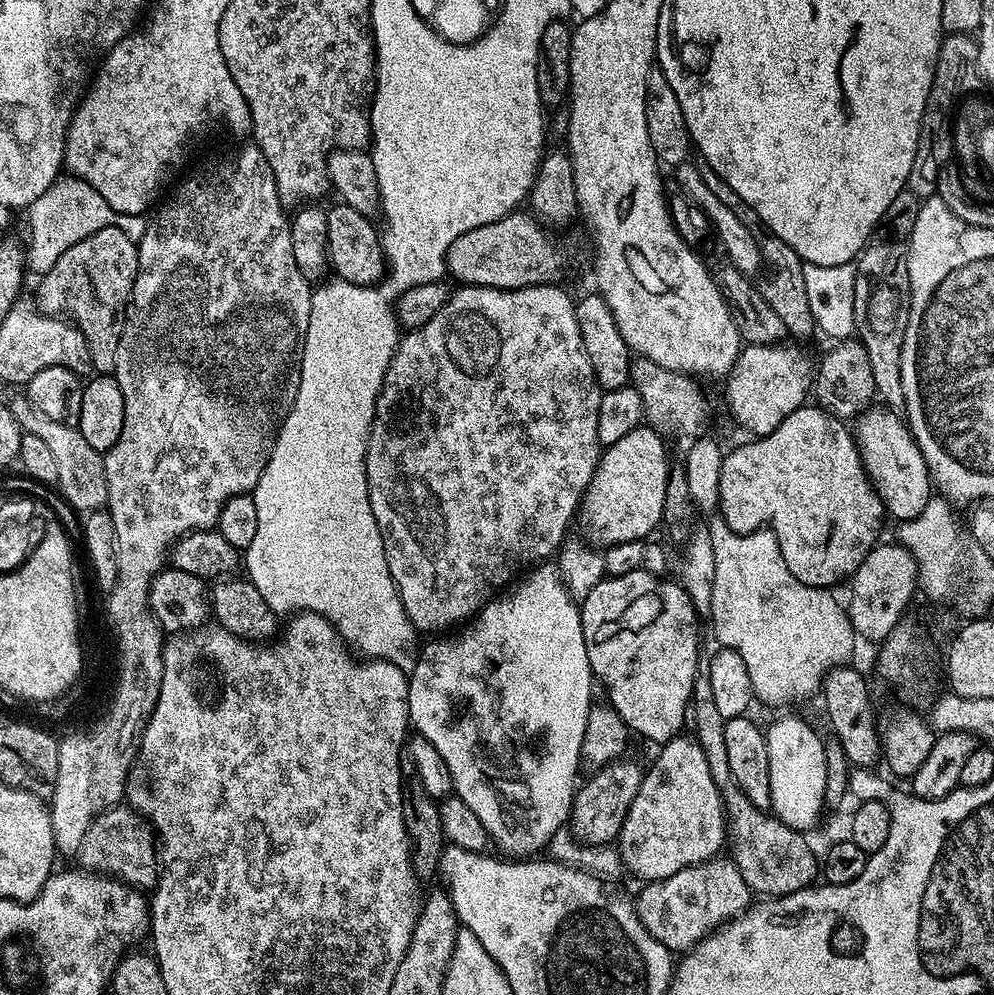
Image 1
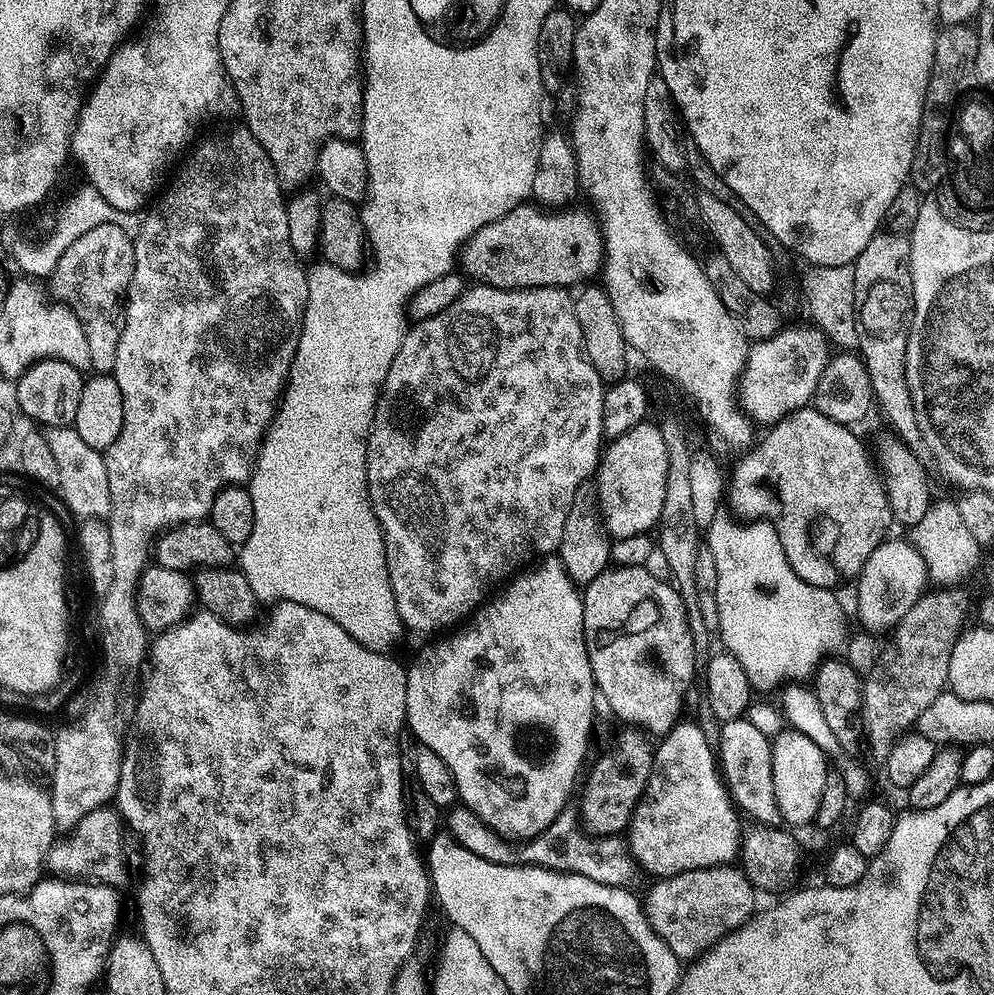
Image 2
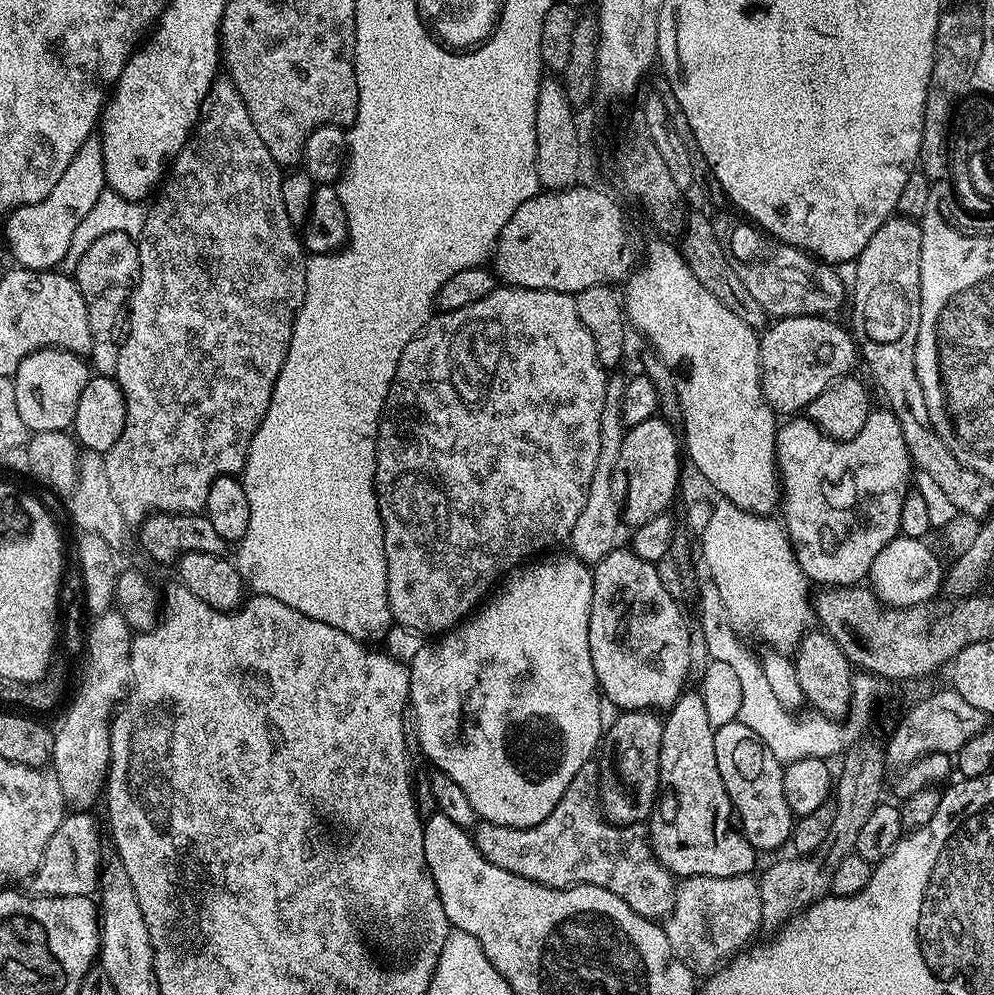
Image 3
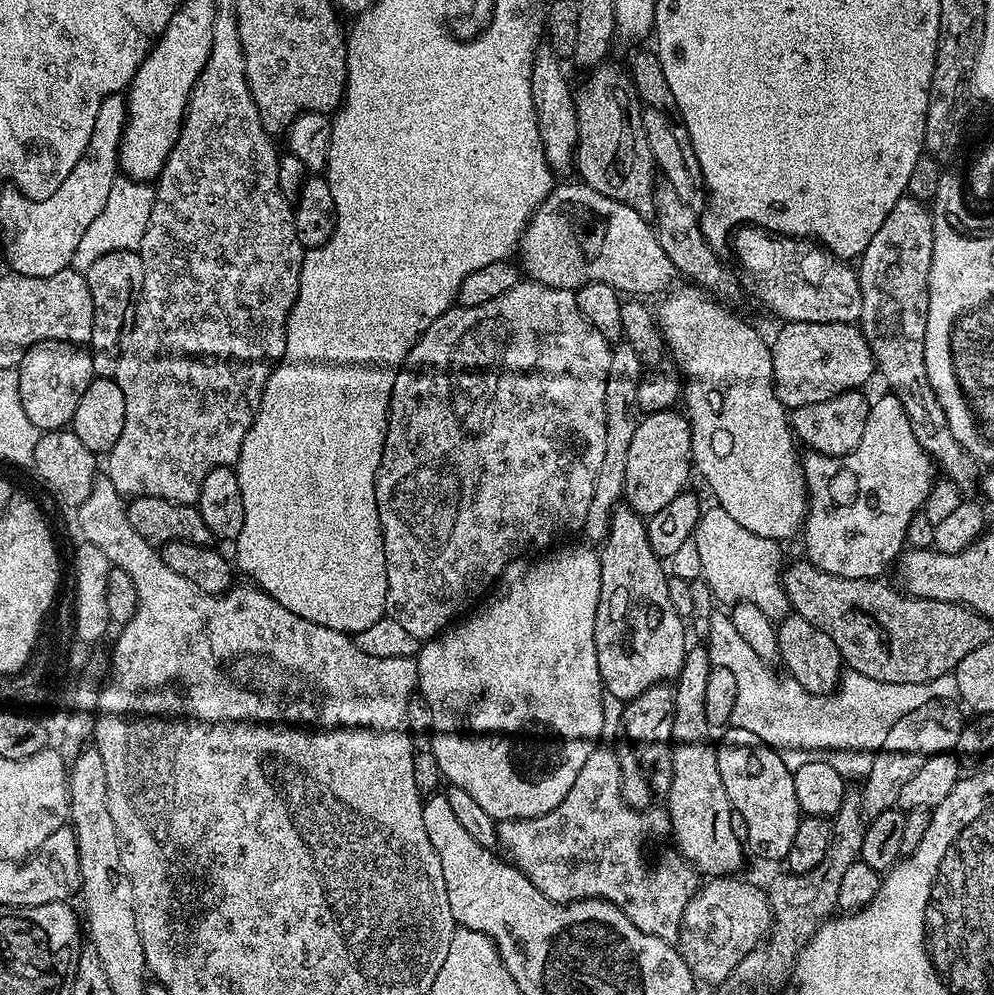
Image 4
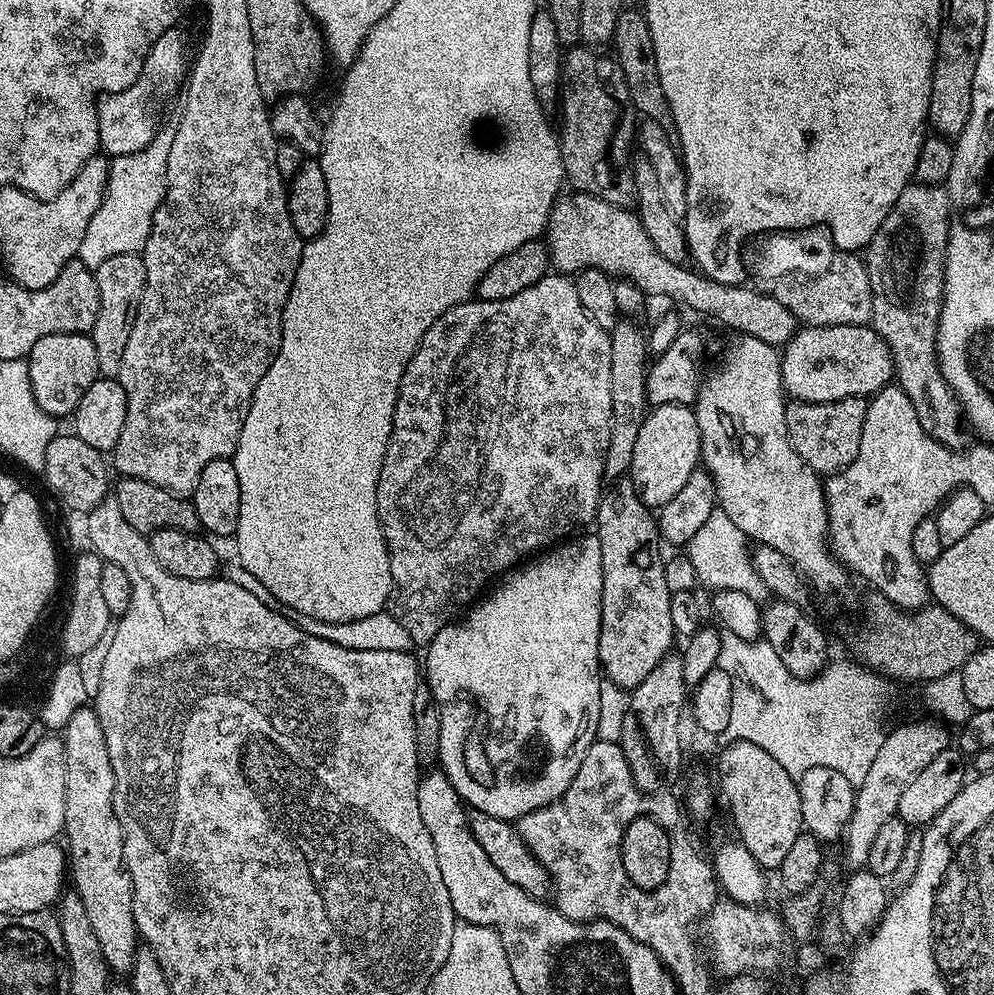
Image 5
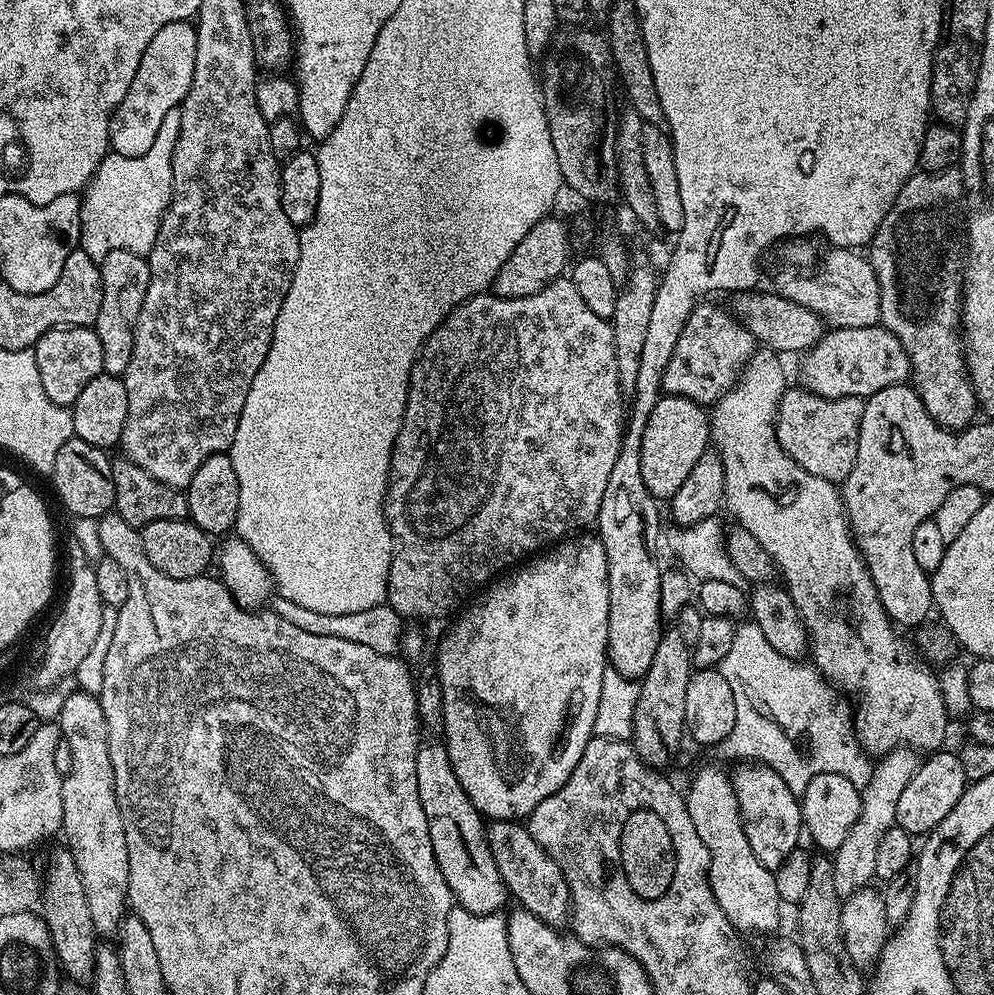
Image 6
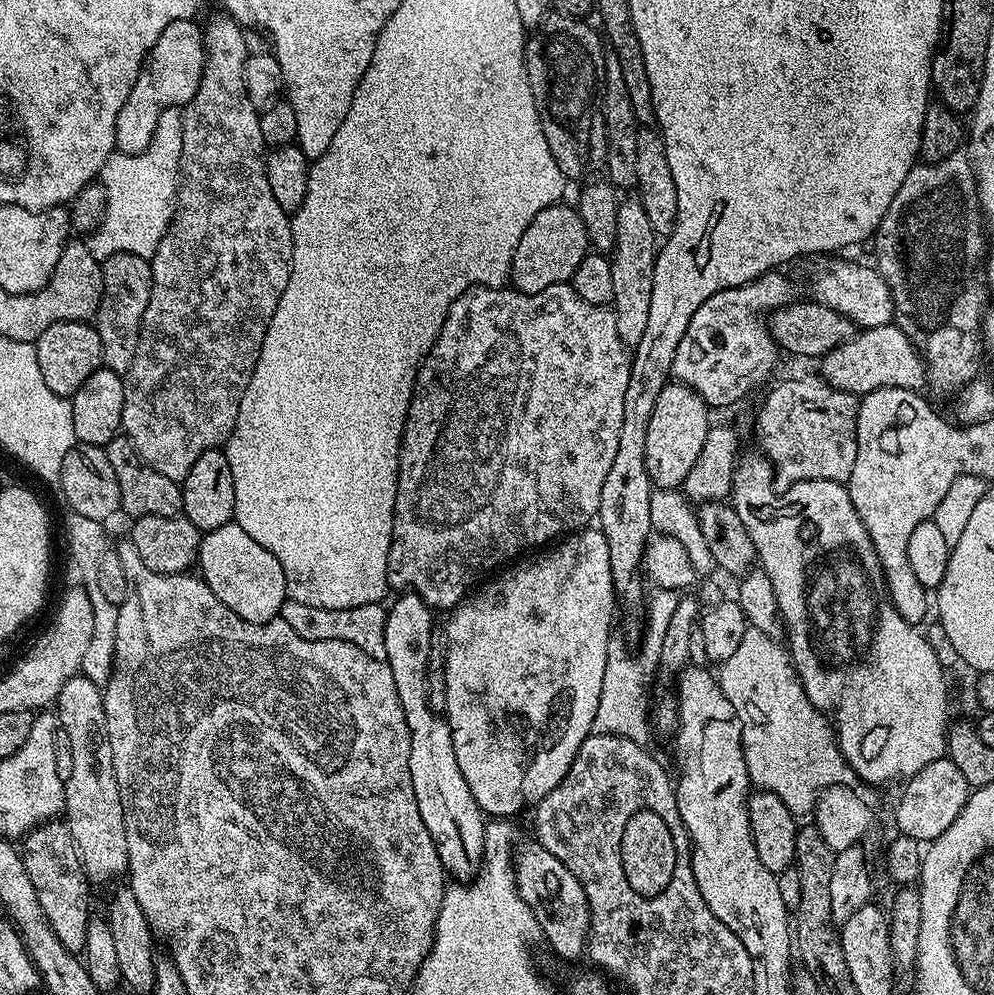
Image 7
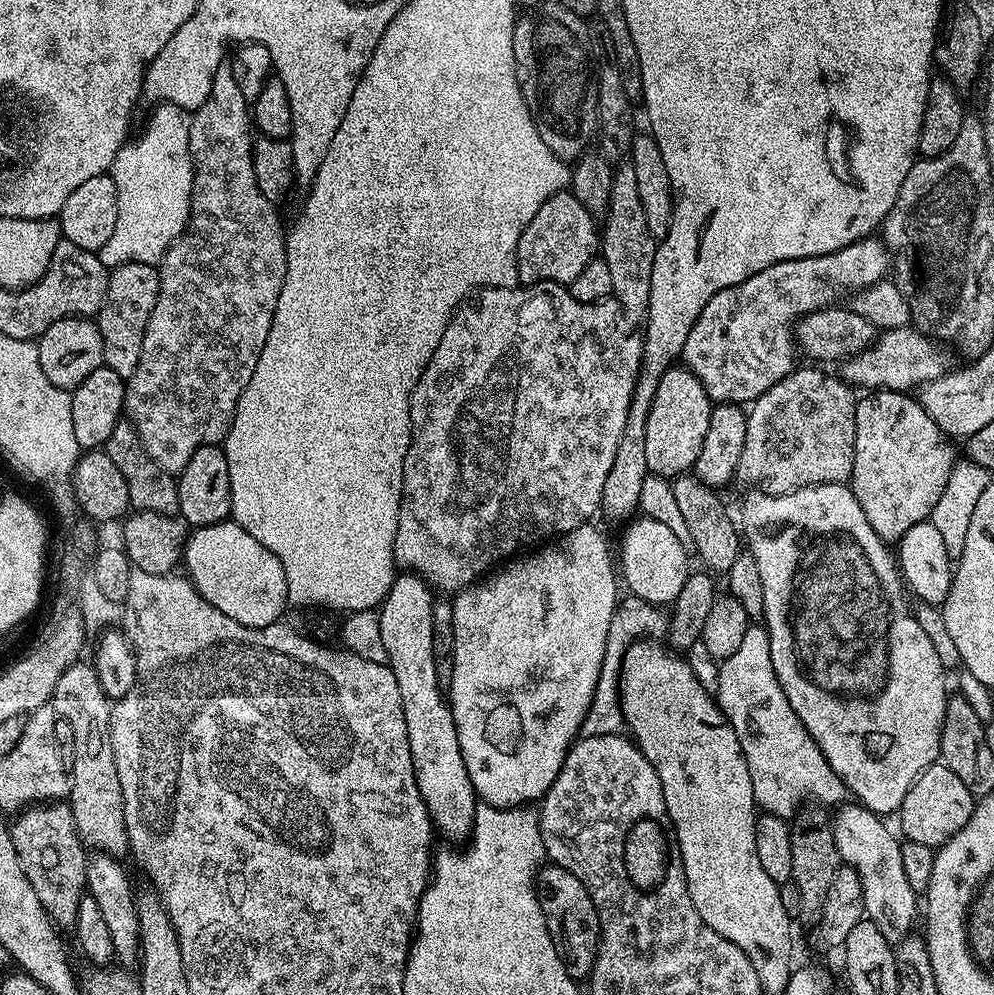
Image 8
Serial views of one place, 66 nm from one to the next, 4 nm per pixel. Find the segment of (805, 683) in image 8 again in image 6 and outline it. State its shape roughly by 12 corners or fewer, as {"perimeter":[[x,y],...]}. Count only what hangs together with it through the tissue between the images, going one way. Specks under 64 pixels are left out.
{"perimeter":[[783,359],[711,405],[735,523],[770,554],[872,758],[945,747],[841,489],[777,442]]}

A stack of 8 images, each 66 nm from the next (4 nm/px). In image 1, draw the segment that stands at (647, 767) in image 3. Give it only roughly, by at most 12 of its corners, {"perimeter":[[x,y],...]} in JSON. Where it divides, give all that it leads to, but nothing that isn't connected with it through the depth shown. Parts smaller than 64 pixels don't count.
{"perimeter":[[609,760],[576,789],[570,831],[611,845],[645,769]]}

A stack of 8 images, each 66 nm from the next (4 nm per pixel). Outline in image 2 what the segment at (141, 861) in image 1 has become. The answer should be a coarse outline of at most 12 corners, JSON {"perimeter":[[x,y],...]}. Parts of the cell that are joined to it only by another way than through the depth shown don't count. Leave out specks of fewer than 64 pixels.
{"perimeter":[[115,807],[90,810],[53,843],[53,877],[108,884],[124,868]]}

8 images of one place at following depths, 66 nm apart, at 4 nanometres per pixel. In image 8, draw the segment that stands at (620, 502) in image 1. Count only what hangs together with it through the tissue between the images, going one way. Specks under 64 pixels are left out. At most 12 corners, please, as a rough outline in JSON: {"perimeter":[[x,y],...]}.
{"perimeter":[[689,368],[662,374],[646,418],[646,466],[695,469],[714,402]]}

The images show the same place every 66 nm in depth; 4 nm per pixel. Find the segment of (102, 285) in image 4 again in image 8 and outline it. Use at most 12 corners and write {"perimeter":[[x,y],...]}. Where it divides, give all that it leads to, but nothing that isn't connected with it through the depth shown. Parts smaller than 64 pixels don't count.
{"perimeter":[[157,265],[108,273],[98,313],[103,367],[125,382],[138,370],[158,302]]}

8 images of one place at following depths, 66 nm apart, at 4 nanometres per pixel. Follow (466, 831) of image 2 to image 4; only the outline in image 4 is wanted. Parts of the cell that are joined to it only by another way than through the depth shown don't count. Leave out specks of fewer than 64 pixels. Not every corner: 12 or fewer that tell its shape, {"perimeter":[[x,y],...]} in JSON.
{"perimeter":[[598,746],[566,798],[502,820],[555,904],[605,900],[669,942],[698,887],[663,807]]}

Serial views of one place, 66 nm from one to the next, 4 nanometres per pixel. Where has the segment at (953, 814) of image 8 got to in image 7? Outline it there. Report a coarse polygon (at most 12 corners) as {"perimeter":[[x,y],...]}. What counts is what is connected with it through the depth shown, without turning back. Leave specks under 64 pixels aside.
{"perimeter":[[947,758],[907,777],[895,831],[921,842],[946,834],[970,795]]}

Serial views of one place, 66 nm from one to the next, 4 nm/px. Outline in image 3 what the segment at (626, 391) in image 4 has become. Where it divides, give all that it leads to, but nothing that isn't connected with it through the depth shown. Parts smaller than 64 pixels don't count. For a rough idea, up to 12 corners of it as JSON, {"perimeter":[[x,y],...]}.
{"perimeter":[[608,376],[598,466],[574,521],[571,555],[594,566],[618,547],[613,484],[626,425],[625,377]]}

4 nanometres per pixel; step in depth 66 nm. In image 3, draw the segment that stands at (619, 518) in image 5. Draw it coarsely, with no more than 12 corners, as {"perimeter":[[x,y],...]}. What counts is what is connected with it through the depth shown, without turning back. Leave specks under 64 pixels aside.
{"perimeter":[[656,565],[592,568],[590,662],[616,710],[667,710],[692,668]]}

